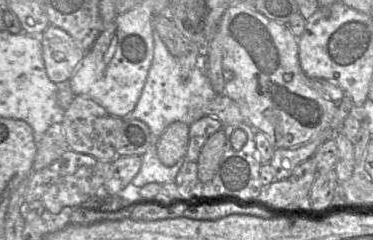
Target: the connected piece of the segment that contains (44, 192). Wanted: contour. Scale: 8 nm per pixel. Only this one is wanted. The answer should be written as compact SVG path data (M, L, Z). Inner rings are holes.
M68 150L44 169L31 172L25 202L41 200L46 210L53 214L59 213L66 206L80 207L102 191L111 164L112 161L102 161L88 154Z

